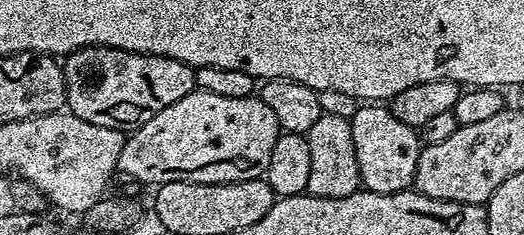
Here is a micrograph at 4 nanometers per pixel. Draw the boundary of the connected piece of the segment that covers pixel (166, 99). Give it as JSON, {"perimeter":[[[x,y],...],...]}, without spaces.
{"perimeter":[[[84,46],[74,54],[66,54],[63,58],[63,69],[68,113],[79,116],[79,120],[87,120],[96,126],[116,130],[126,128],[125,126],[142,126],[144,122],[151,120],[153,114],[163,112],[163,108],[175,104],[175,100],[183,100],[183,96],[195,89],[194,67],[179,60],[171,60],[167,56],[136,54],[110,46]]]}

